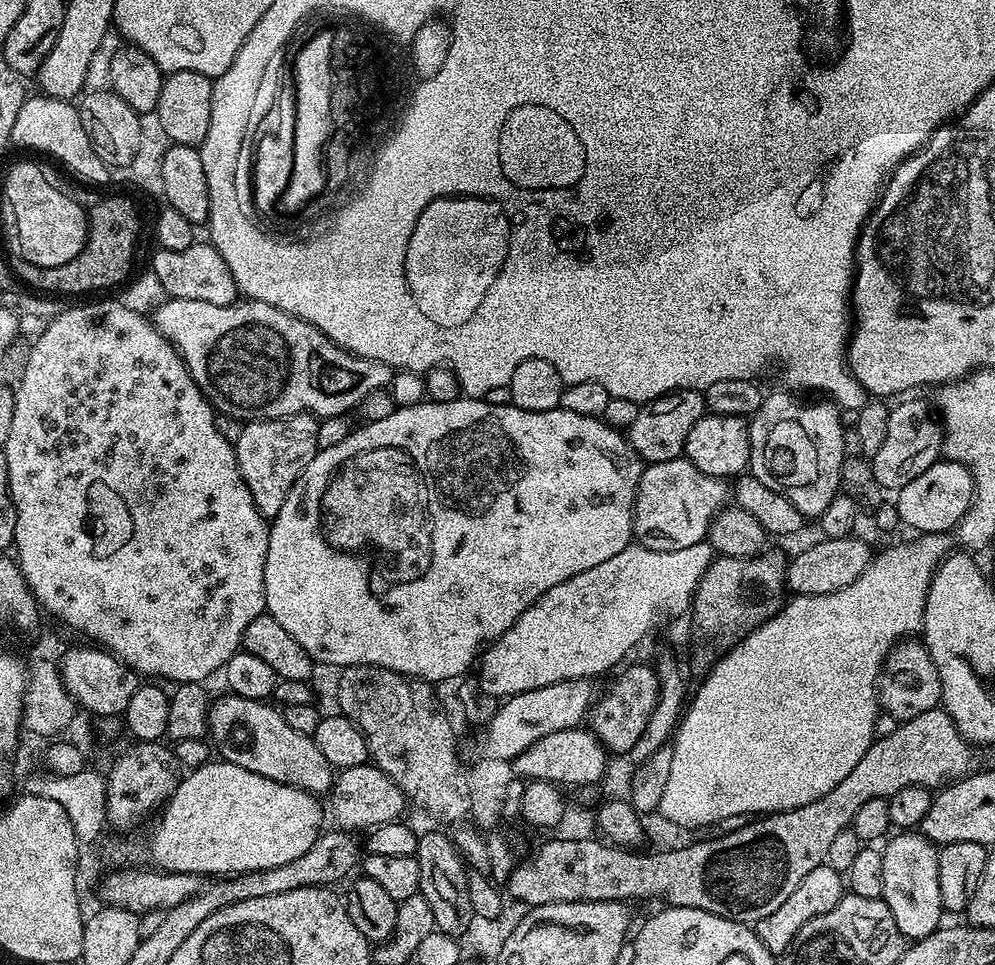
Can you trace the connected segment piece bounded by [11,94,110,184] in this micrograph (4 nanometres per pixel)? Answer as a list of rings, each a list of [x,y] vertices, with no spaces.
[[[43,94],[29,95],[24,101],[18,118],[14,121],[11,143],[20,148],[29,148],[32,152],[45,152],[53,156],[60,164],[65,164],[74,175],[88,184],[104,184],[110,175],[110,169],[90,146],[90,138],[82,126],[79,107],[72,100],[59,100]]]

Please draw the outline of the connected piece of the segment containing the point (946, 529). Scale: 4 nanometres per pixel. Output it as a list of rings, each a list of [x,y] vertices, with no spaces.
[[[942,458],[930,466],[929,470],[908,482],[906,486],[900,488],[895,495],[894,503],[899,512],[901,523],[907,528],[914,529],[915,533],[924,535],[926,533],[949,533],[959,524],[962,517],[968,513],[975,501],[975,488],[973,486],[973,476],[968,468],[961,463],[954,462],[947,458]]]

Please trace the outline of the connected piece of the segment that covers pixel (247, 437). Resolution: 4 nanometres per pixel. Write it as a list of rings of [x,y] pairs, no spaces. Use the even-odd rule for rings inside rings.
[[[299,412],[296,416],[283,416],[277,420],[245,423],[240,437],[235,437],[236,464],[258,510],[266,518],[274,517],[282,510],[282,502],[286,502],[294,482],[304,473],[305,464],[316,455],[321,443],[320,424],[311,412]]]

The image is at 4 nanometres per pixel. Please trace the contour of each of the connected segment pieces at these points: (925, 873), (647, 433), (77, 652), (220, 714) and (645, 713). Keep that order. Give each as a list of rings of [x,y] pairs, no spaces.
[[[900,830],[897,831],[887,841],[888,845],[883,845],[882,851],[884,857],[882,858],[882,886],[884,887],[883,899],[886,902],[886,906],[890,906],[890,914],[894,914],[894,922],[898,922],[898,930],[902,930],[902,934],[909,940],[915,941],[926,938],[927,935],[931,934],[937,928],[941,927],[942,920],[940,915],[945,915],[946,909],[942,902],[942,890],[938,890],[938,858],[940,857],[937,845],[933,844],[931,840],[928,840],[925,836],[921,836],[919,831],[916,830]]]
[[[682,388],[639,405],[637,417],[626,429],[628,441],[636,447],[636,452],[645,465],[679,460],[684,456],[686,438],[694,422],[706,414],[705,393],[694,388]]]
[[[99,646],[88,647],[92,648],[72,648],[63,653],[58,664],[61,681],[83,711],[85,708],[93,712],[96,718],[119,717],[130,702],[130,694],[134,694],[138,686],[137,673],[121,664],[111,652]]]
[[[223,695],[217,700],[215,697],[208,709],[207,735],[215,751],[216,748],[220,751],[219,759],[234,766],[242,766],[242,770],[262,774],[262,778],[304,788],[313,794],[327,793],[331,789],[334,779],[332,764],[322,758],[322,750],[318,750],[312,736],[298,734],[298,730],[293,730],[286,723],[279,707],[262,700]]]
[[[651,663],[631,664],[623,669],[625,672],[605,692],[603,689],[602,695],[593,703],[590,713],[590,731],[612,754],[626,754],[634,746],[634,742],[638,742],[642,730],[646,730],[646,722],[650,722],[650,714],[654,714],[654,706],[660,693],[655,667]]]

